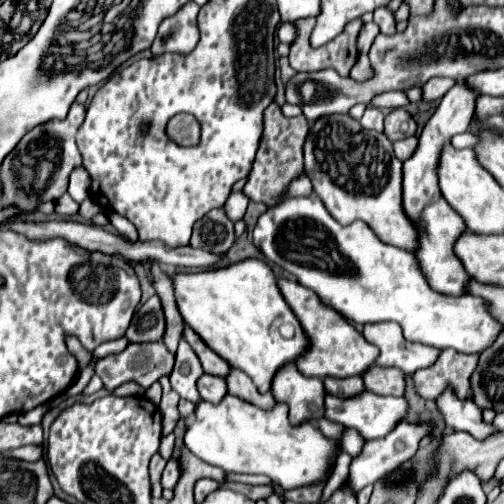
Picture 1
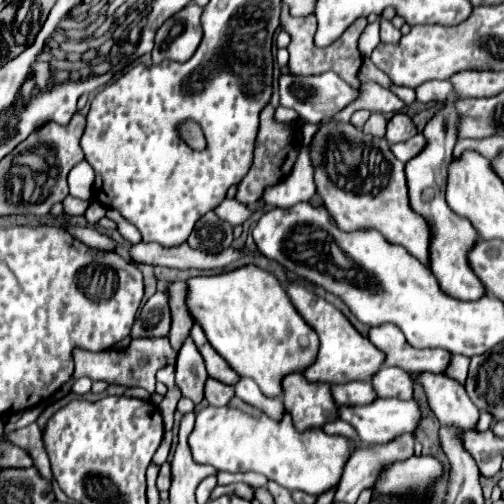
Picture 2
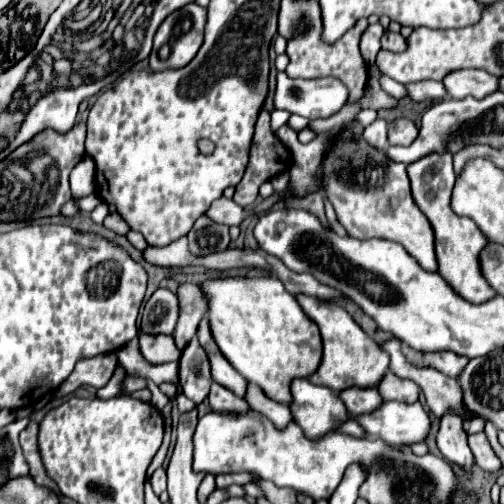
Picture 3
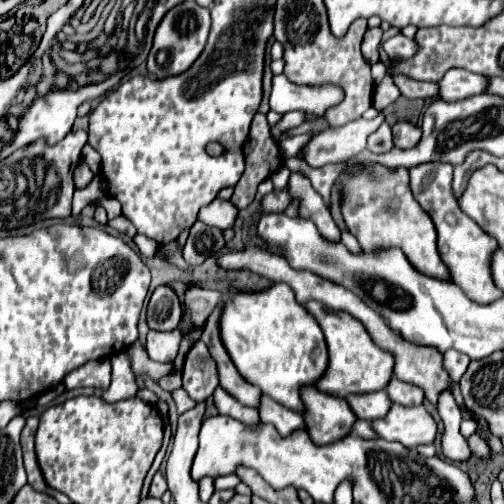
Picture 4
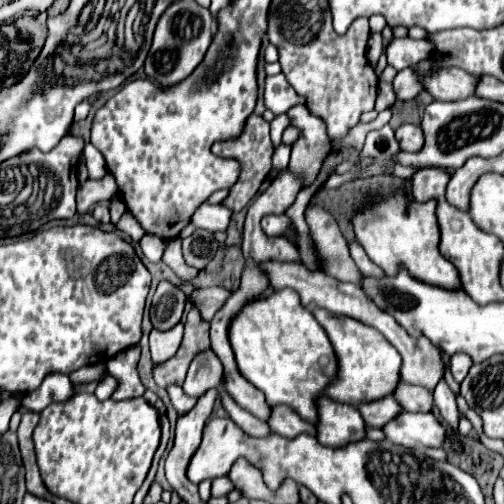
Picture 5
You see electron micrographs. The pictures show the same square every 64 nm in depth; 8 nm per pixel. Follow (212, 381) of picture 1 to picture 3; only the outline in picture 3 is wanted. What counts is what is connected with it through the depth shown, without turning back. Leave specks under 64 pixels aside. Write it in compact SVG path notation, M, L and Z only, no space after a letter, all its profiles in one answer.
M212 384L210 388L210 394L208 394L208 400L210 400L210 406L212 410L216 412L230 412L230 414L248 414L252 408L242 400L238 398L236 394L232 394L230 390L226 390L224 386L220 384Z

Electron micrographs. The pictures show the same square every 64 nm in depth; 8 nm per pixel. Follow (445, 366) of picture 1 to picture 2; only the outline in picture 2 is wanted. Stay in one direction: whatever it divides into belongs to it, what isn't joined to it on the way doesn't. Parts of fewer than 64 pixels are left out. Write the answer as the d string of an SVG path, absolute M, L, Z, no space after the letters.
M454 356L452 360L454 360L452 372L446 372L446 376L452 376L454 380L460 380L464 384L466 374L468 374L468 358L466 356Z

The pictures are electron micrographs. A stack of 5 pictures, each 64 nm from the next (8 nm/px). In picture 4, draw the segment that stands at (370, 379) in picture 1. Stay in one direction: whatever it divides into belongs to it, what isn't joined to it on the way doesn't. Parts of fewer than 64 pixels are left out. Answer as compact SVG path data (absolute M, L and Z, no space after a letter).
M392 378L392 384L388 384L386 392L388 392L392 402L396 402L400 406L406 406L406 408L420 406L426 400L422 388L416 388L414 384L408 384L408 382L400 382L396 378Z

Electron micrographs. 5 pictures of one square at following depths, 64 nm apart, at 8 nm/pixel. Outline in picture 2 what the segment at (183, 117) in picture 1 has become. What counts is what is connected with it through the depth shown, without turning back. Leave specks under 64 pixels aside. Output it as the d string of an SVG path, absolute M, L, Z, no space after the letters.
M184 128L184 140L188 140L188 144L192 144L192 148L196 150L204 150L206 148L206 140L204 134L198 128Z

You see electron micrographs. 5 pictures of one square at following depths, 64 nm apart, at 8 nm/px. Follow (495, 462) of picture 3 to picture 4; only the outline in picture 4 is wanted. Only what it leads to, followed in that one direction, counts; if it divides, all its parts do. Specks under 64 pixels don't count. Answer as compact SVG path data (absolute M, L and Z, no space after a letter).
M472 434L472 436L468 438L468 444L470 444L470 448L472 448L472 452L474 452L476 456L480 456L480 458L484 458L484 460L490 456L488 444L486 444L484 440L480 440L478 434Z

